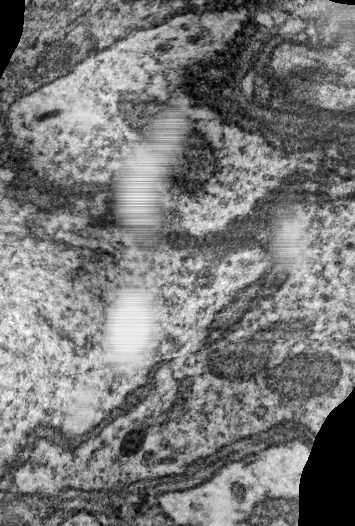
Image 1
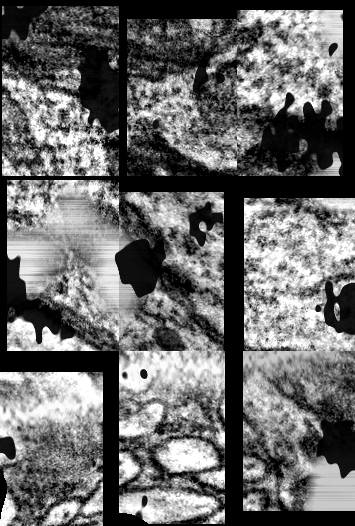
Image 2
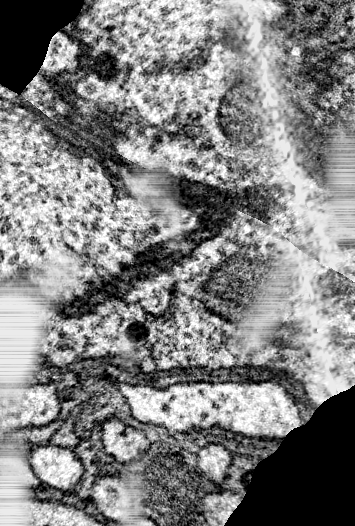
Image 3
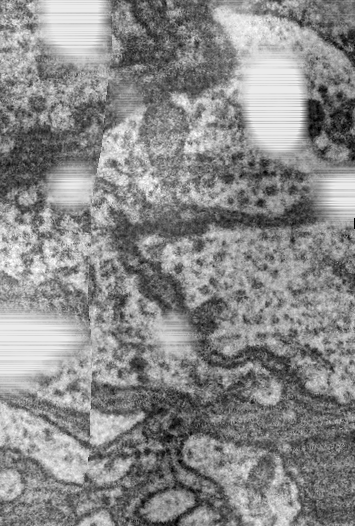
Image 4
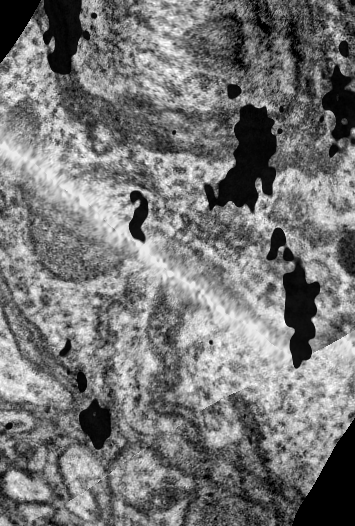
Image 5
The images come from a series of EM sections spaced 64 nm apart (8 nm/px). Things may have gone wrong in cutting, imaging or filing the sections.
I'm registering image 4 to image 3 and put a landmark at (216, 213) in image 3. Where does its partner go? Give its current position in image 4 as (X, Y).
(108, 223)

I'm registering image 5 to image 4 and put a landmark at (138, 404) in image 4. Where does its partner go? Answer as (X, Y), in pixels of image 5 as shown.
(57, 389)

